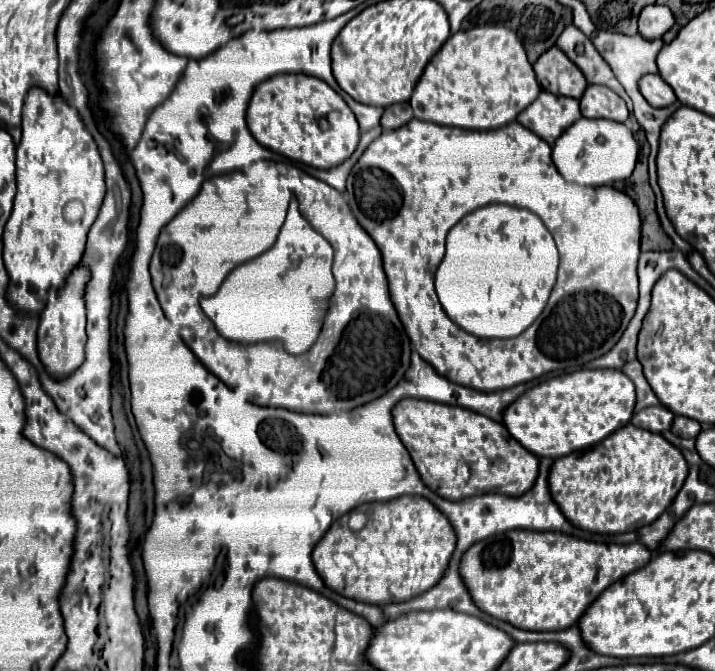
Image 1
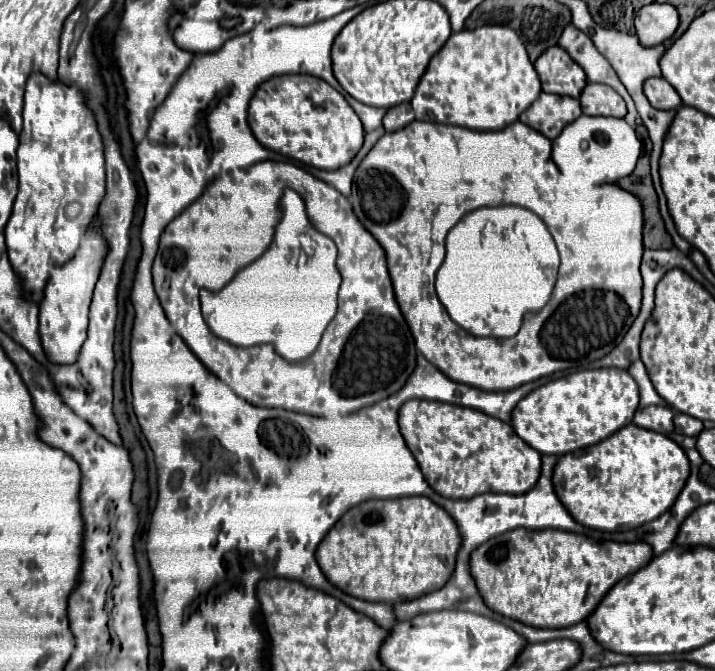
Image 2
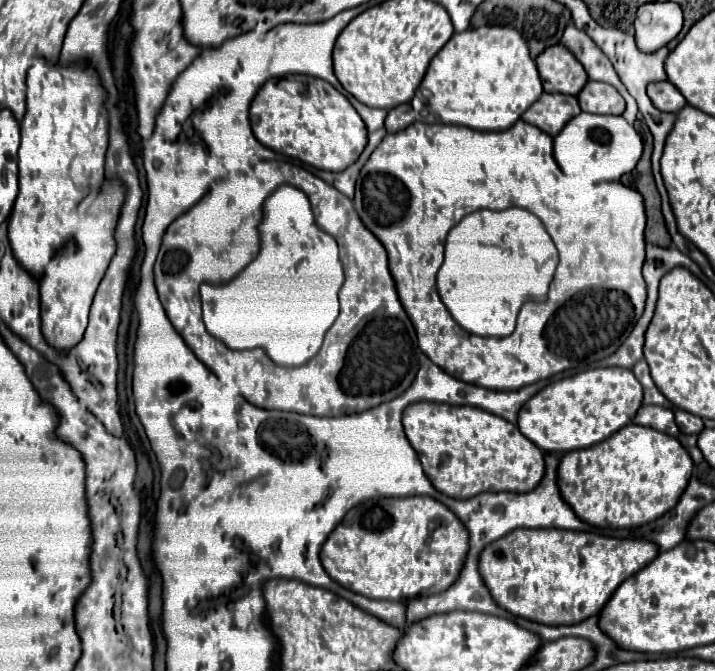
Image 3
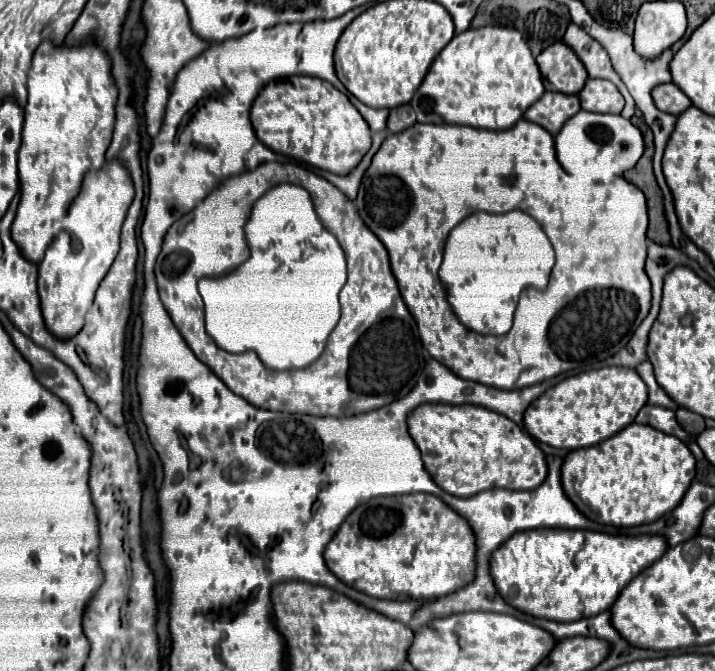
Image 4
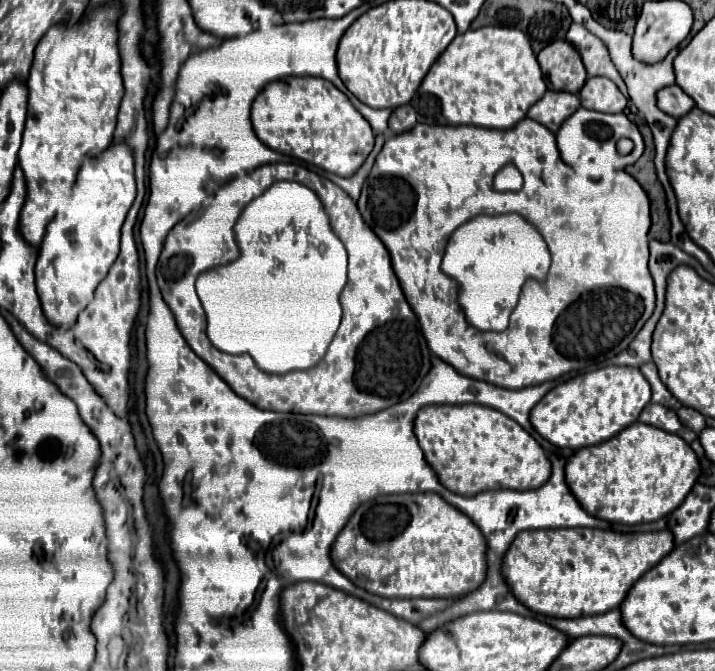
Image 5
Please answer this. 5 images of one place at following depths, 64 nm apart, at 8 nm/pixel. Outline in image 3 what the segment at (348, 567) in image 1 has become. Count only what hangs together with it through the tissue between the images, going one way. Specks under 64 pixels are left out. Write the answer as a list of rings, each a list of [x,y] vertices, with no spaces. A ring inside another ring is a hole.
[[[374,498],[358,504],[342,518],[322,544],[320,560],[334,582],[356,594],[374,600],[408,602],[452,586],[466,550],[466,528],[434,498]]]

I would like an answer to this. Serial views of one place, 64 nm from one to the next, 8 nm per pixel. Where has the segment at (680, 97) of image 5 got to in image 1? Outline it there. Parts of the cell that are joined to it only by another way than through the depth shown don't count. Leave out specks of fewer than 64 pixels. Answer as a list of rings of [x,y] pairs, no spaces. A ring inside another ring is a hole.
[[[646,74],[644,80],[640,80],[638,88],[640,88],[640,94],[648,100],[648,104],[656,108],[664,108],[676,102],[672,88],[668,88],[668,84],[658,74]]]

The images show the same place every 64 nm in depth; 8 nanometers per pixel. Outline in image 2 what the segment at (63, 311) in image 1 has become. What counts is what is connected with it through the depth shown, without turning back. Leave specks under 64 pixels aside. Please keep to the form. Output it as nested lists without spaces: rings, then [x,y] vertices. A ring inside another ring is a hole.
[[[96,222],[88,226],[88,232],[84,234],[84,240],[76,252],[76,256],[58,268],[54,276],[50,278],[46,286],[44,300],[40,304],[40,342],[46,352],[46,358],[52,364],[74,364],[78,360],[80,348],[86,340],[86,328],[88,328],[88,306],[92,298],[94,284],[100,274],[100,264],[104,262],[104,250],[106,244],[98,230],[94,230]]]

